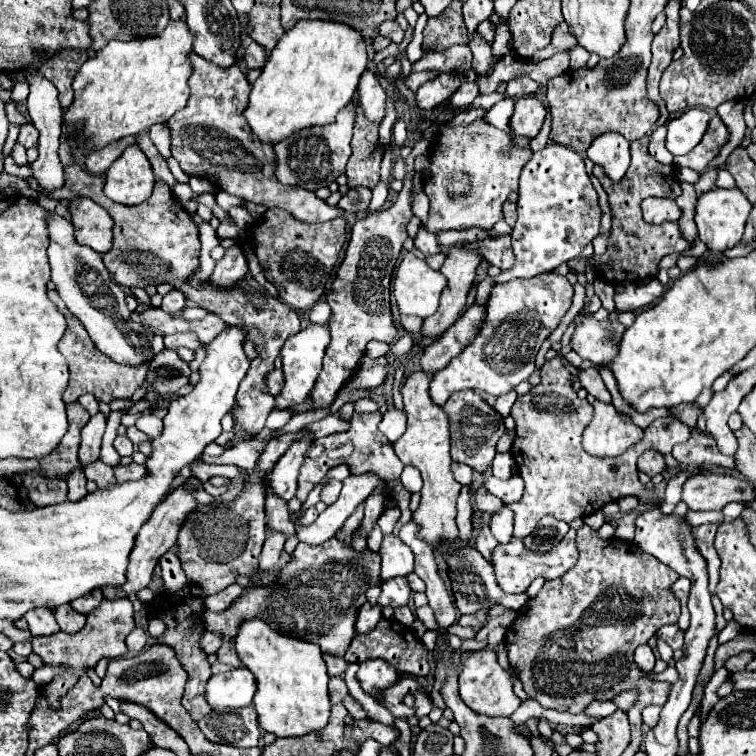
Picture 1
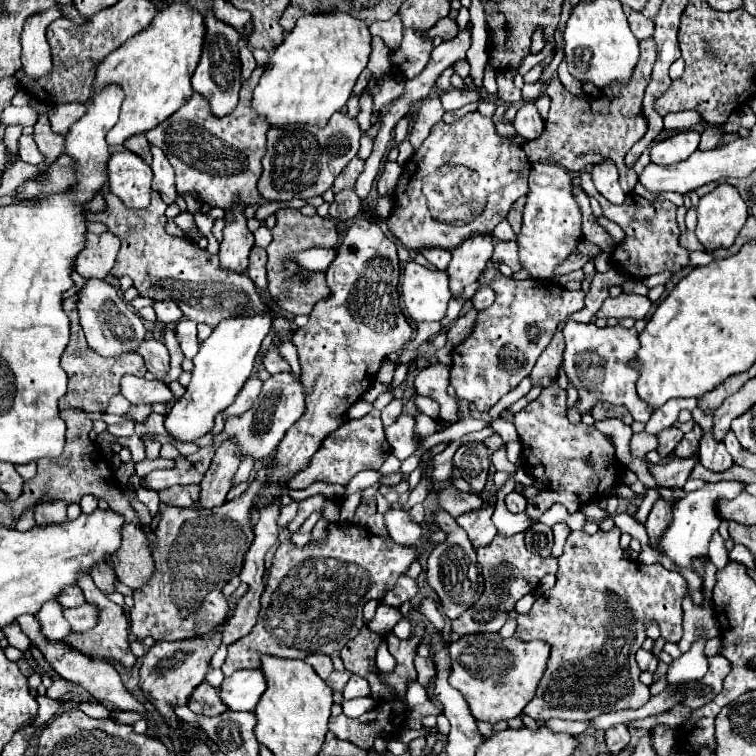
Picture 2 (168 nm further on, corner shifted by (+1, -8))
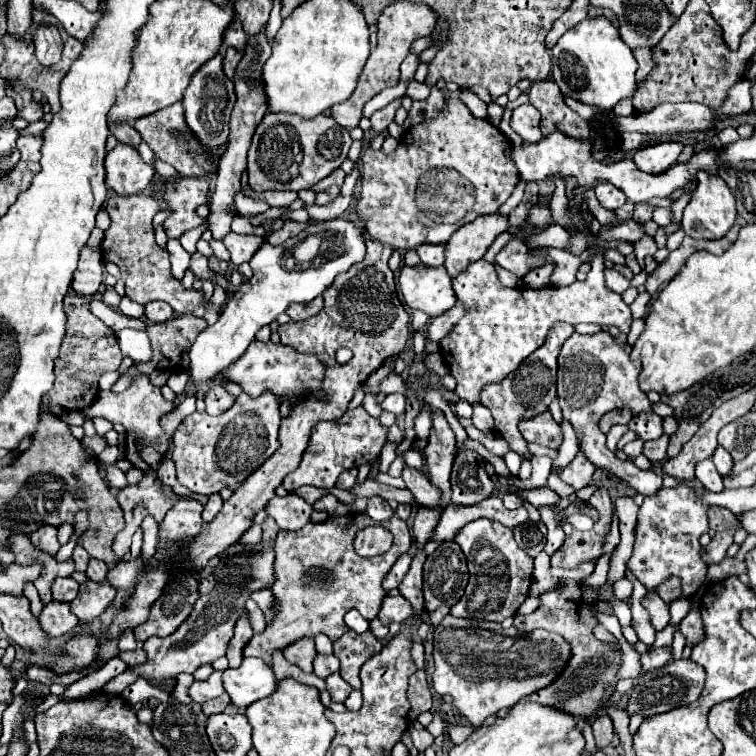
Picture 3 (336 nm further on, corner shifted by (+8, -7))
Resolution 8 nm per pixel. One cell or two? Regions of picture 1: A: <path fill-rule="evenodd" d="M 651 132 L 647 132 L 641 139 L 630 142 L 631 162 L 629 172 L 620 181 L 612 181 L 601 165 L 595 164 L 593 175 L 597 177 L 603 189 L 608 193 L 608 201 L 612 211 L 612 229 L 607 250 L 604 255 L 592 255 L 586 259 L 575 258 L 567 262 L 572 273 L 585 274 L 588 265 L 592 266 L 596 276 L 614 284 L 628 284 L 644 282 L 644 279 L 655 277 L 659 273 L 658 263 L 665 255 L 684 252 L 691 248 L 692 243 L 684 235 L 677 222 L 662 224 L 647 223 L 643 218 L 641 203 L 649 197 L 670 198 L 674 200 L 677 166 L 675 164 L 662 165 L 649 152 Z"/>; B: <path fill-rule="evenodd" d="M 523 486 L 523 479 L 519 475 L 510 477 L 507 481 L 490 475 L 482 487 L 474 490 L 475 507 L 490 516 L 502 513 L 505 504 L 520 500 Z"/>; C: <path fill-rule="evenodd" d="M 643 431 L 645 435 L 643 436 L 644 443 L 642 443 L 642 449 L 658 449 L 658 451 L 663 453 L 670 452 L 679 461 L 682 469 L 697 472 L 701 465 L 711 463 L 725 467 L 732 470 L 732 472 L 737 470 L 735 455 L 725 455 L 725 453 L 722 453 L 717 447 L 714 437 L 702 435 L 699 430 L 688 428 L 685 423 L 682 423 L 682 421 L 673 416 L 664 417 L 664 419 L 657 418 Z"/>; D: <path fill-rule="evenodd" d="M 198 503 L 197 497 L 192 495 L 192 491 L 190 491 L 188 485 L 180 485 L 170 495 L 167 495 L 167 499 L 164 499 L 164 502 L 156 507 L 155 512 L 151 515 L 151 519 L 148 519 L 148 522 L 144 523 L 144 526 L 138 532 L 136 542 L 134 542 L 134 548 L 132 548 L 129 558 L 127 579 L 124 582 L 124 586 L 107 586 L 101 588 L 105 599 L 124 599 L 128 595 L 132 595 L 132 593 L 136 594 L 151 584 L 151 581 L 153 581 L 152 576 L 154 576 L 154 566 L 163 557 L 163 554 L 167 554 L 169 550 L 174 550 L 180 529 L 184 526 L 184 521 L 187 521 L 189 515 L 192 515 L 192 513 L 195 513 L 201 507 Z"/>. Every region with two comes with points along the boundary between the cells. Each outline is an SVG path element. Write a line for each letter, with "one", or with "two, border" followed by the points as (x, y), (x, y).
A: one
B: two, border (483, 485), (494, 494), (504, 504)
C: two, border (692, 429), (689, 437), (684, 442), (676, 444), (671, 449), (671, 452)
D: one

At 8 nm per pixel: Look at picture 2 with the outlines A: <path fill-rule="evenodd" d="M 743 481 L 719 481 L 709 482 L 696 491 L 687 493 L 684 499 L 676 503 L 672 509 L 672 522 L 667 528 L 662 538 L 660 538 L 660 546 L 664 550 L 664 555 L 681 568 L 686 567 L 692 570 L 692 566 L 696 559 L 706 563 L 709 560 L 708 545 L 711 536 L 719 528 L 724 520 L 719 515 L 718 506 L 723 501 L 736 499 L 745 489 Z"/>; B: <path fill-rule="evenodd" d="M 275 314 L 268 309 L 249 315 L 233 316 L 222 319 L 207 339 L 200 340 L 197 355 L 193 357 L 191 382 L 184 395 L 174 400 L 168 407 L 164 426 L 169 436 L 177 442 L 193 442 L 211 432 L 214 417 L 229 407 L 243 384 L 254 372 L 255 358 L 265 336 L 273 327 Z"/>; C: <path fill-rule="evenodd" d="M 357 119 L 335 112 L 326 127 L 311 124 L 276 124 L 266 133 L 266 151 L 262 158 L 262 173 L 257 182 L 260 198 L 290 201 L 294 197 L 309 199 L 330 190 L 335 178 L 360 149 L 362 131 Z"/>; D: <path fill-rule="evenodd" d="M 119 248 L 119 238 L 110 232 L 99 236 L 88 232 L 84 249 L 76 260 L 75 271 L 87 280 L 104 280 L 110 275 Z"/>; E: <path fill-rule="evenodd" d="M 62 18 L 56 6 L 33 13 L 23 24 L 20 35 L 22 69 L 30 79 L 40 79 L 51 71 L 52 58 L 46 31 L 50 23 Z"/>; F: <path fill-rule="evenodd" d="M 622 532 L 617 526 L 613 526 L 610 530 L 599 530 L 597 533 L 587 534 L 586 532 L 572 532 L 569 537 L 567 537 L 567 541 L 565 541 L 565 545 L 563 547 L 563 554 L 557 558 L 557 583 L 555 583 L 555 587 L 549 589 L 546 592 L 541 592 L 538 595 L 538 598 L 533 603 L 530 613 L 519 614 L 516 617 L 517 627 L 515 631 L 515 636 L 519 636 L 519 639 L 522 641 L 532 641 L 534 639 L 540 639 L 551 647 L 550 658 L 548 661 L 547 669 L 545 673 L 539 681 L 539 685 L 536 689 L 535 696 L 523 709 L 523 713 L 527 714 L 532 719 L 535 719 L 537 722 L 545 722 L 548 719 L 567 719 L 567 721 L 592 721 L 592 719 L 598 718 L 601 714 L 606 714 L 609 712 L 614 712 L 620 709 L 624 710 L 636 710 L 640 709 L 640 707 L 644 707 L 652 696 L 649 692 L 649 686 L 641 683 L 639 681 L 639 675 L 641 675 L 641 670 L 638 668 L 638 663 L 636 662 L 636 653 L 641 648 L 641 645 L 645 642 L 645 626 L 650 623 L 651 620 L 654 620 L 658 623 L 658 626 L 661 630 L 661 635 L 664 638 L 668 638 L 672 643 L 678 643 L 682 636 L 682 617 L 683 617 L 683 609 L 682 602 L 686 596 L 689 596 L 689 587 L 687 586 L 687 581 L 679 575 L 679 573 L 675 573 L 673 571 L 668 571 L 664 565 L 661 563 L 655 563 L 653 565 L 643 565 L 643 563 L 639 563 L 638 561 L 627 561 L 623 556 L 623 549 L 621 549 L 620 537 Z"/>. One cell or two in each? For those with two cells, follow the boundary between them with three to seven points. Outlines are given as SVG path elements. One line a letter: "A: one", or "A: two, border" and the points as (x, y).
A: one
B: one
C: one
D: one
E: one
F: one

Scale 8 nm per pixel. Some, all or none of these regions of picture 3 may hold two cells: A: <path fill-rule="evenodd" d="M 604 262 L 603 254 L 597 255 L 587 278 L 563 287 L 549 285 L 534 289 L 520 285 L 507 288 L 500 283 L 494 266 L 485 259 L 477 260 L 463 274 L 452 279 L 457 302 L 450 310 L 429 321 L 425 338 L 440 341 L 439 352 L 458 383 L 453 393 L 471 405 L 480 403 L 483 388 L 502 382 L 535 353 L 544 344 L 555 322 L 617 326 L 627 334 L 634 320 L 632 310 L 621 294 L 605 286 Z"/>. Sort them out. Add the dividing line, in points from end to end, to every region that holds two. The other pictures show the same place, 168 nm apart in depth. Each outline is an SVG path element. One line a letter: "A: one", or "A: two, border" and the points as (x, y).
A: two, border (457, 301), (459, 300), (464, 306), (463, 315), (440, 341)

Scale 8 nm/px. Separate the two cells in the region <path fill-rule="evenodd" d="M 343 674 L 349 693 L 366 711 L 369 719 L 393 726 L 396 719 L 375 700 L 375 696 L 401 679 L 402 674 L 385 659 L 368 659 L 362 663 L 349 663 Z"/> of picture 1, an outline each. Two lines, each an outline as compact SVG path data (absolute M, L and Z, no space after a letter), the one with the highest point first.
M368 659L360 663L356 678L362 689L371 696L377 696L383 689L387 689L401 679L402 674L394 665L385 659Z
M349 663L348 667L346 667L346 672L343 674L350 695L363 707L369 719L378 721L378 723L383 723L389 727L393 726L396 717L394 717L384 705L380 705L374 696L368 693L366 694L359 684L360 682L358 682L356 678L356 673L358 673L360 669L359 665L359 663Z

